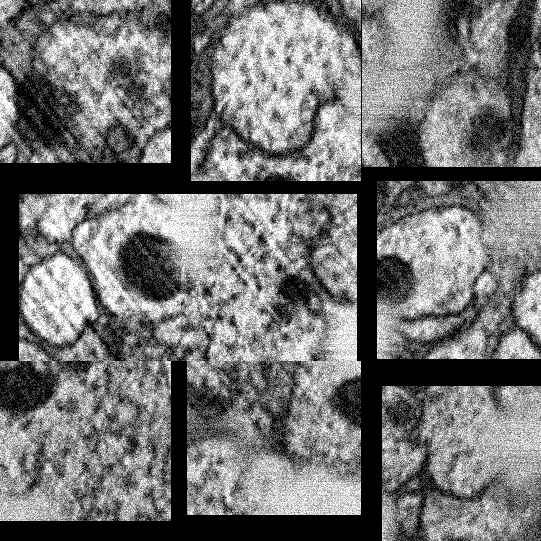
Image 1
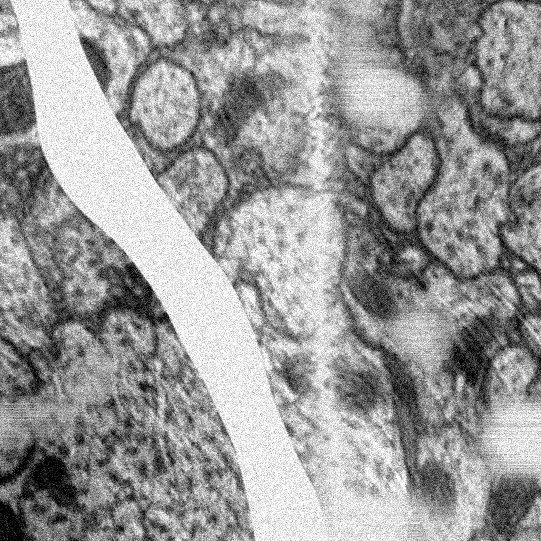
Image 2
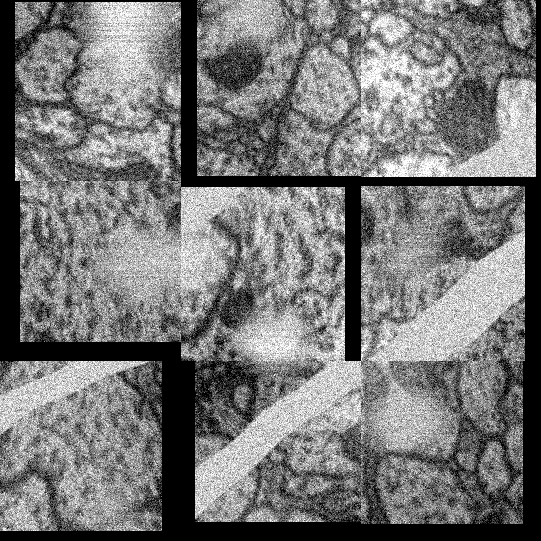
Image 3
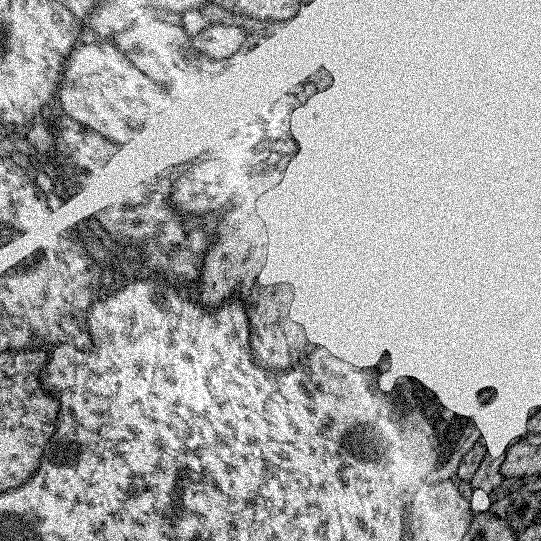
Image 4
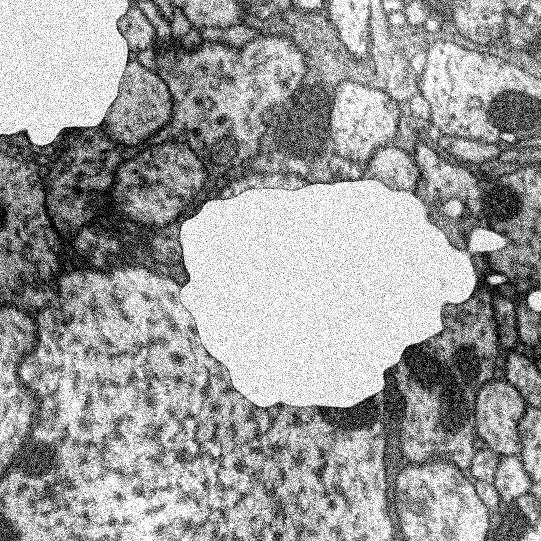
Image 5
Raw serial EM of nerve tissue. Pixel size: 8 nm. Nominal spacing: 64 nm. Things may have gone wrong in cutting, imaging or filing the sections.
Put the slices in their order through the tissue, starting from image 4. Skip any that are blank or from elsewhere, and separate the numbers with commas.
4, 3, 5, 1, 2

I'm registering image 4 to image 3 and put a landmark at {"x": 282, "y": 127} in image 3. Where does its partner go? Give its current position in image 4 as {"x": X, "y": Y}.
{"x": 58, "y": 136}

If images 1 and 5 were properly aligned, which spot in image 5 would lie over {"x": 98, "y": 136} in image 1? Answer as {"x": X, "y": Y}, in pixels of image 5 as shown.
{"x": 247, "y": 150}

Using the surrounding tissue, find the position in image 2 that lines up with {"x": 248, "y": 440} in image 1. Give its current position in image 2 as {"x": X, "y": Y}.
{"x": 89, "y": 307}

